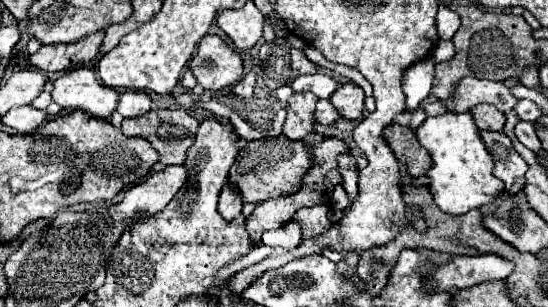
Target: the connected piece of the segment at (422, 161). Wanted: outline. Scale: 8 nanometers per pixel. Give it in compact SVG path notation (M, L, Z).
M390 124L384 128L384 140L392 148L398 162L406 164L406 170L410 176L418 178L424 176L430 168L430 156L428 152L418 144L418 138L412 128Z

